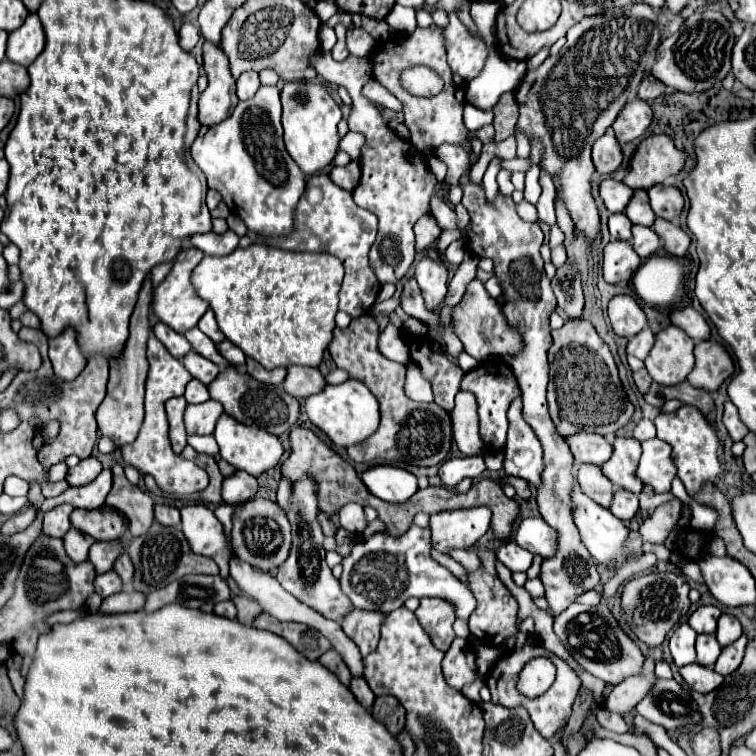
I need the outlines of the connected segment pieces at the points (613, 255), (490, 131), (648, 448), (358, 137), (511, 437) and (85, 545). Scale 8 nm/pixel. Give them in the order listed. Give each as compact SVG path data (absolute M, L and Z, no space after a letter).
M610 241L604 247L602 275L606 283L630 281L638 265L640 265L640 257L632 249L630 241Z
M486 125L486 127L478 129L478 131L470 132L468 138L469 144L474 137L481 139L483 144L490 143L490 141L493 141L494 139L494 127L492 127L492 125Z
M650 439L642 443L642 459L636 475L652 485L656 493L670 491L670 483L676 477L676 467L670 459L670 445L662 439Z
M350 131L350 133L340 141L340 149L346 151L346 153L350 153L352 159L356 159L356 157L360 157L360 149L362 149L364 143L366 143L366 137L364 137L362 133Z
M516 399L508 409L508 443L504 451L504 471L532 483L540 485L540 475L544 469L542 447L530 425L522 419L522 399Z
M74 527L64 537L64 549L66 549L68 557L72 557L72 561L76 561L76 563L82 563L88 559L88 549L92 543L94 543L94 539L86 537L84 533L80 533Z

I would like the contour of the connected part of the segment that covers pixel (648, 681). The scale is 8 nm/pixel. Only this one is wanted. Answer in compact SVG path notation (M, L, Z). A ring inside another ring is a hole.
M648 657L644 661L644 673L636 677L626 677L622 683L618 683L608 695L608 699L604 701L604 707L618 715L630 713L642 701L642 697L646 697L646 693L652 689L654 679L656 679L654 661Z

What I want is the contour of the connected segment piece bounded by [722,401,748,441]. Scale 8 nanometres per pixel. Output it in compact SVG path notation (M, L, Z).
M726 401L724 403L724 417L722 417L722 421L724 421L724 425L726 425L732 441L742 441L746 437L748 427L740 421L738 411L736 411L736 407L734 407L732 401Z

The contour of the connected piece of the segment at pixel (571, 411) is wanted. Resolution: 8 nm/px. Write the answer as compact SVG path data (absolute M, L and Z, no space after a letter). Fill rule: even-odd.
M584 319L566 321L562 329L552 331L552 337L554 343L548 351L548 405L556 431L562 437L570 437L580 431L600 433L604 437L614 435L620 427L624 427L630 421L634 405L624 395L624 389L618 379L618 369L612 361L608 345L600 339L592 323Z

